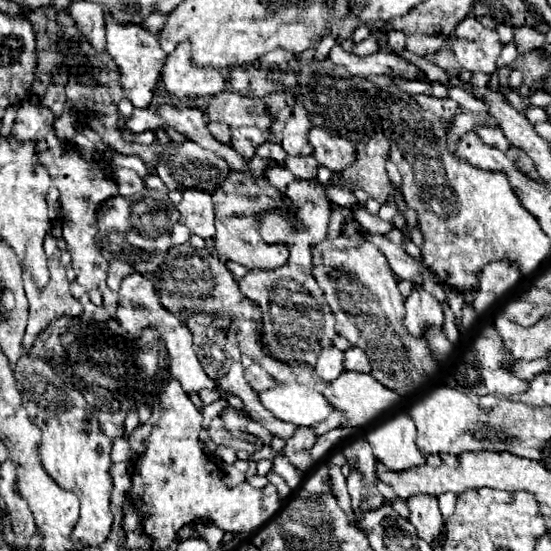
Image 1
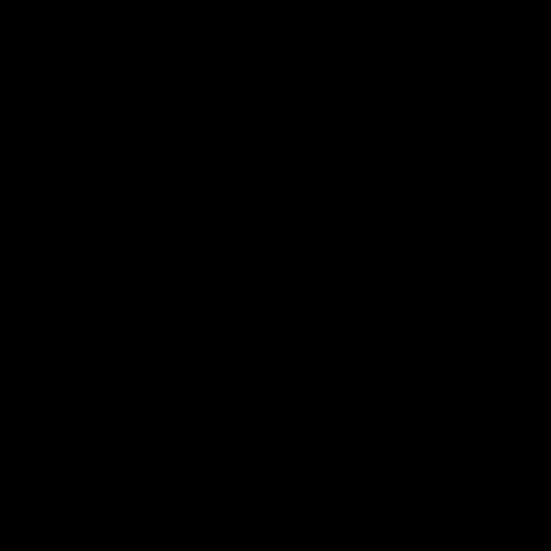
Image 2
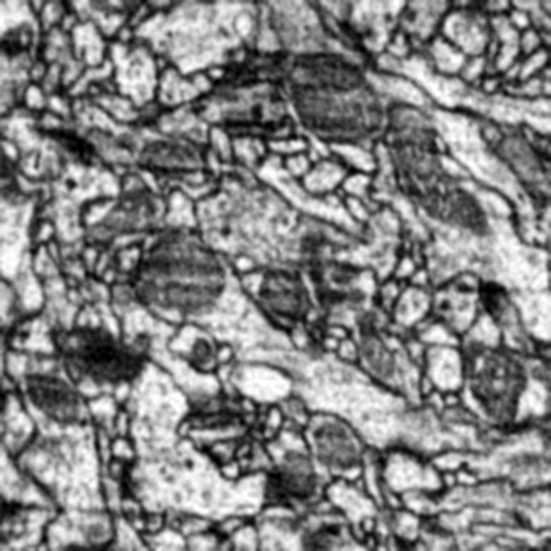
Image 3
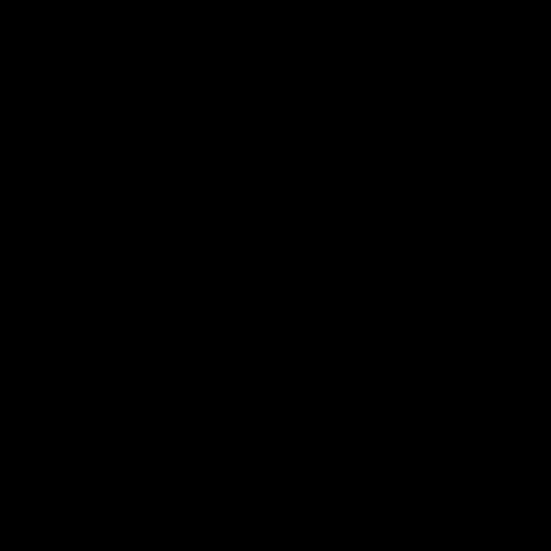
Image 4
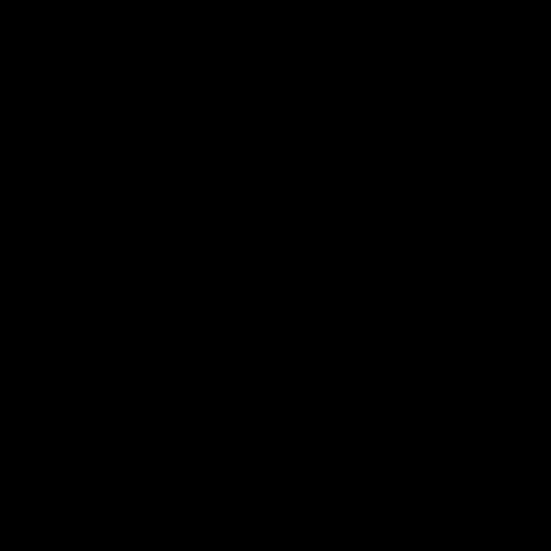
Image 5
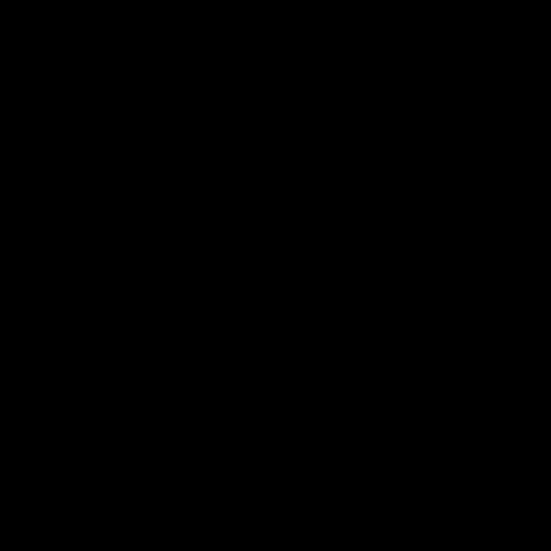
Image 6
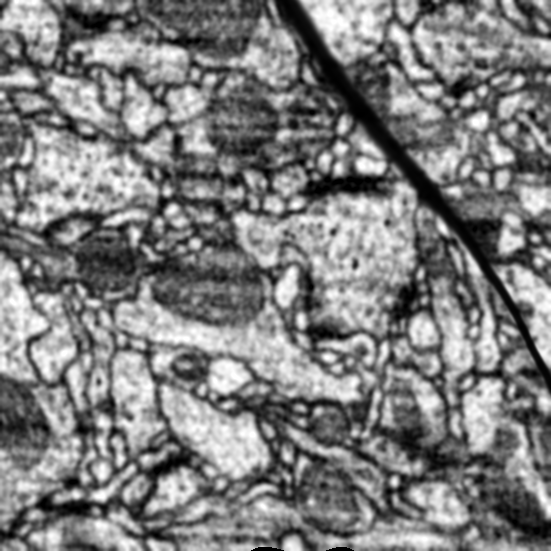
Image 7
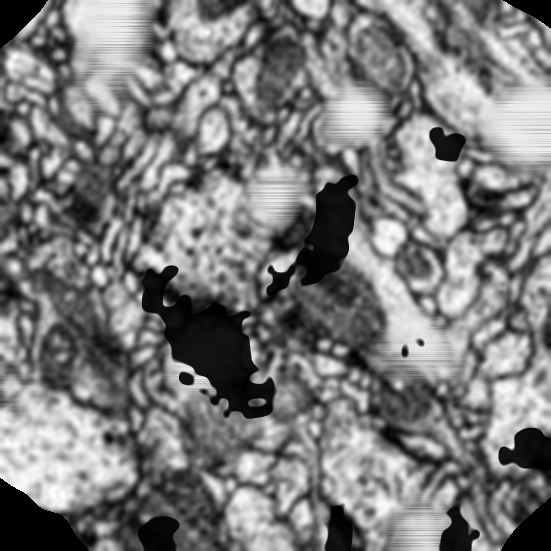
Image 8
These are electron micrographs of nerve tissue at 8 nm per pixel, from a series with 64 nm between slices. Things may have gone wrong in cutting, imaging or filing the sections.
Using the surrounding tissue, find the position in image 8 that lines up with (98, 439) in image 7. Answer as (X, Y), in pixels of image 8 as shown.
(521, 263)

